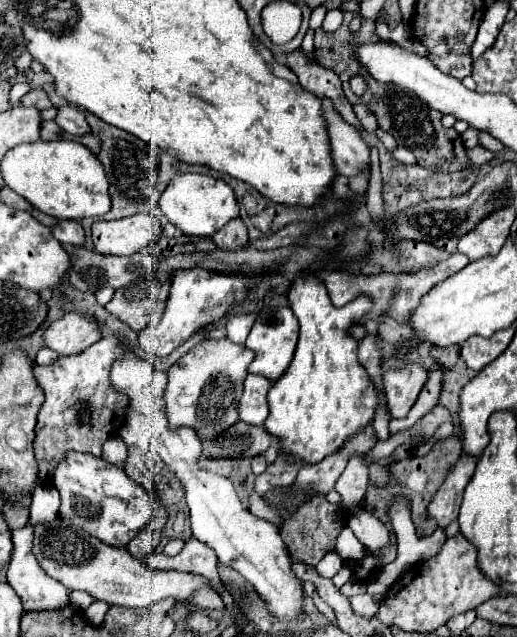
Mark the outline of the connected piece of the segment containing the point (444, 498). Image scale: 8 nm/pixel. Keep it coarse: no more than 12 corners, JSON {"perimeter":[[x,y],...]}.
{"perimeter":[[461,451],[429,503],[439,527],[457,519],[477,459]]}

